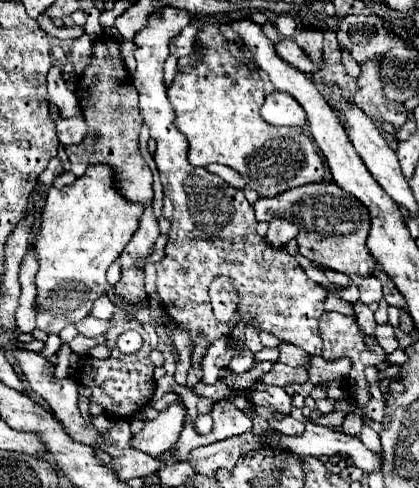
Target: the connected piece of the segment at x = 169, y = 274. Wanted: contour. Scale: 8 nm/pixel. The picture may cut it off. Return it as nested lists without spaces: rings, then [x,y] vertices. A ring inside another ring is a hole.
[[[165,8],[151,16],[147,28],[137,32],[133,38],[137,58],[133,84],[139,90],[143,122],[151,128],[151,138],[157,140],[153,158],[163,182],[163,218],[171,222],[165,258],[155,264],[157,292],[163,308],[171,320],[191,334],[191,348],[195,348],[199,334],[203,334],[211,344],[221,336],[231,336],[233,326],[239,320],[245,320],[245,324],[249,320],[257,320],[259,330],[265,330],[283,342],[291,342],[311,356],[321,356],[323,342],[317,324],[325,312],[323,302],[327,300],[327,292],[305,276],[303,268],[291,254],[287,254],[285,248],[271,248],[265,238],[255,232],[257,220],[243,190],[227,184],[205,168],[191,166],[187,160],[189,142],[175,126],[175,112],[163,86],[163,62],[169,56],[171,38],[189,22],[187,12]],[[219,274],[229,276],[241,296],[237,310],[239,320],[231,320],[227,324],[215,320],[209,302],[209,284]]]

